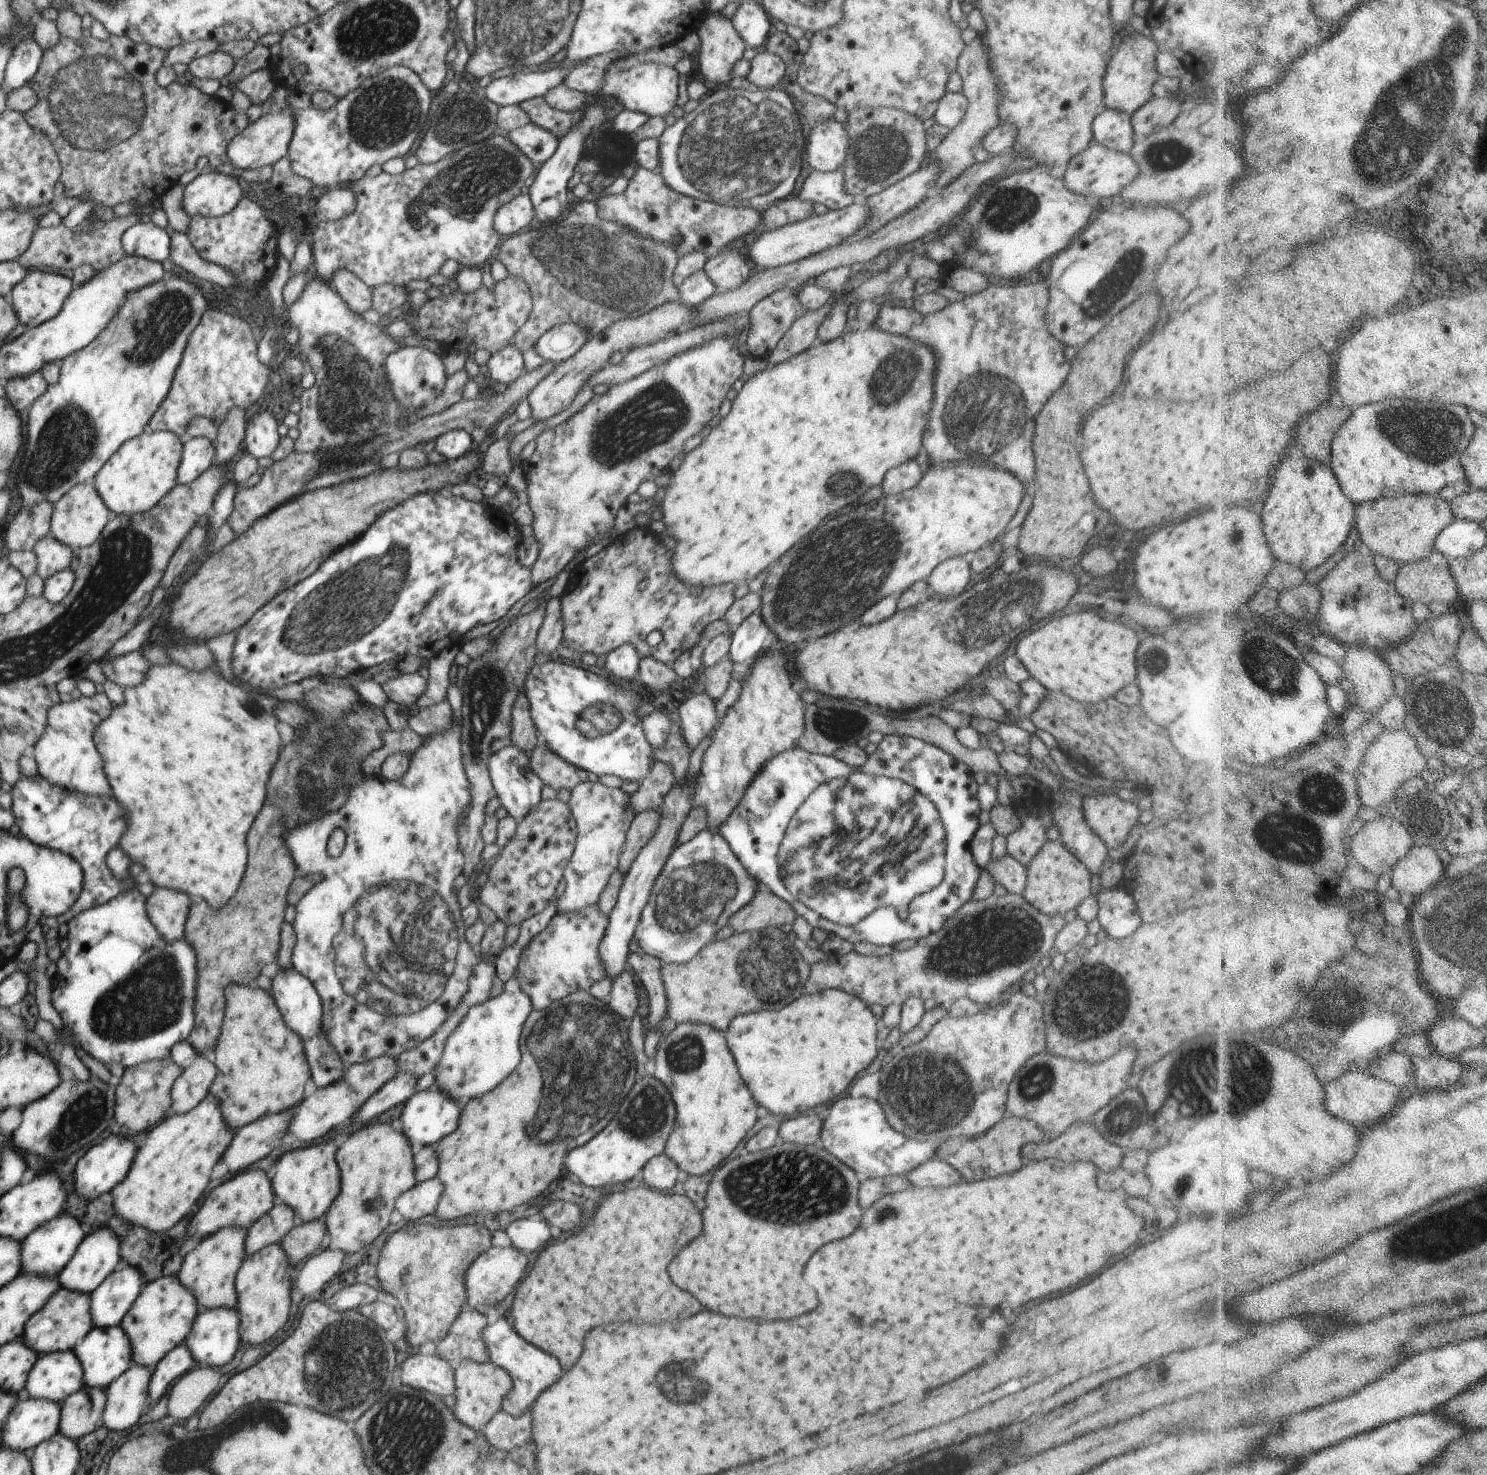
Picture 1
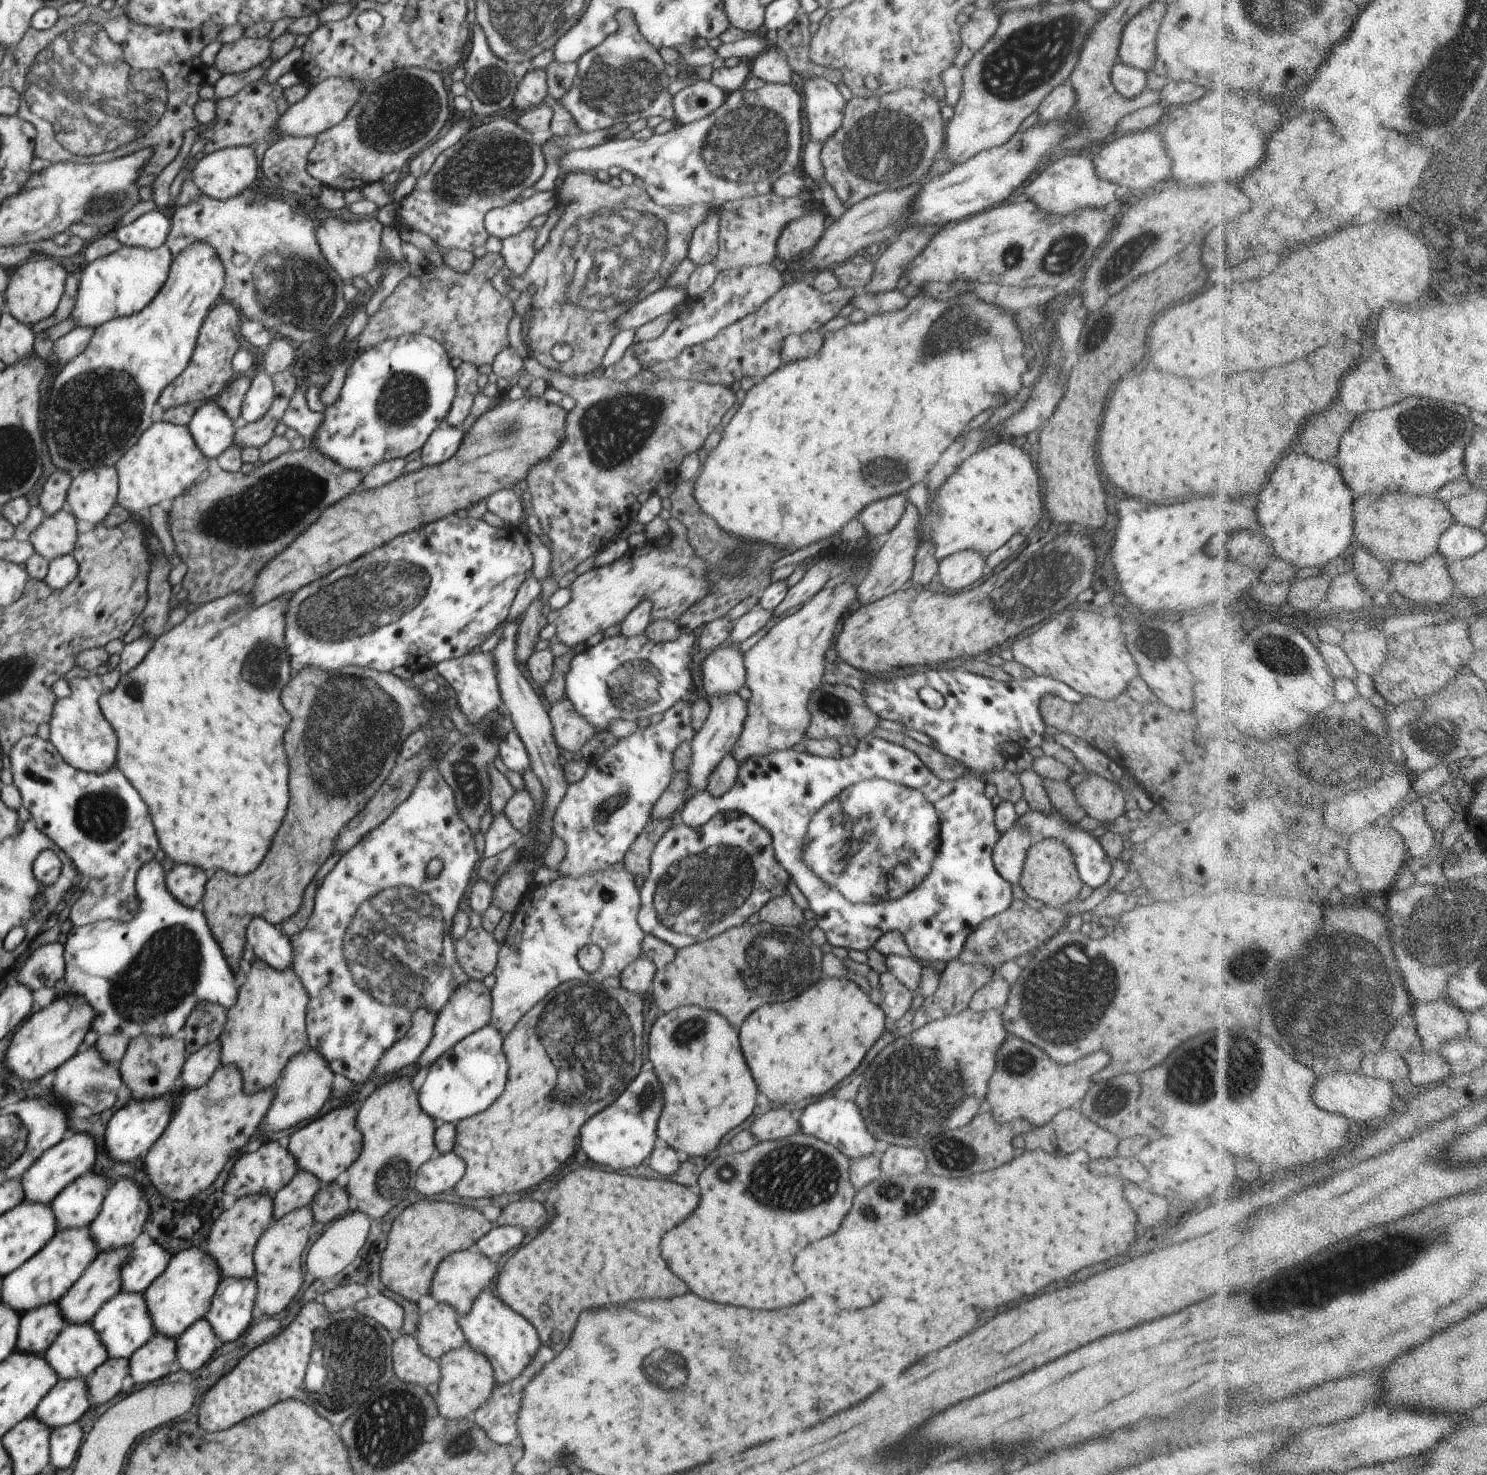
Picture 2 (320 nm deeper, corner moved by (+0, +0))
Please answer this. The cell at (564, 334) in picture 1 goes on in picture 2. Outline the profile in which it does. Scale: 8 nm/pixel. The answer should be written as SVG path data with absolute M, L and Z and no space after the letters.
M666 285L645 299L635 300L630 305L628 304L625 315L621 316L615 325L621 330L640 328L654 318L676 309L681 303L686 302L687 298L688 294L684 286Z

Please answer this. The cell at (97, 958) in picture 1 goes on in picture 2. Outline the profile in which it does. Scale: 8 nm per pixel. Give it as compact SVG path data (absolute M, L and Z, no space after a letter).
M152 859L138 871L135 887L137 888L137 897L139 898L139 908L137 914L131 921L127 923L122 921L115 921L114 919L100 921L94 924L87 924L82 927L73 927L67 936L64 938L65 950L63 957L65 958L65 975L69 992L82 995L86 1001L91 1004L93 1011L95 1012L91 1030L98 1032L99 1035L118 1034L126 1035L128 1038L134 1038L138 1035L156 1035L156 1036L174 1036L176 1032L180 1032L186 1024L186 1019L190 1016L192 1009L198 1002L210 1001L224 1008L229 1009L233 1004L236 1004L237 994L239 988L236 988L236 977L232 972L228 961L225 959L223 950L212 936L211 928L208 928L208 923L200 906L187 907L184 903L181 903L174 895L167 889L165 885L165 871L162 866Z

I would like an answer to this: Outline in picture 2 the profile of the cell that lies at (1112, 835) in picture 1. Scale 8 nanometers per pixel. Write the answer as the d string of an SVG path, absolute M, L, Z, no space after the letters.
M1089 775L1075 786L1074 791L1079 805L1102 825L1126 812L1128 796L1114 779Z

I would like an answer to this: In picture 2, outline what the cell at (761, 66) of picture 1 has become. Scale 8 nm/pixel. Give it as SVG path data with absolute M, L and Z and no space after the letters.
M778 46L762 51L751 66L751 75L762 78L766 83L786 84L792 80L792 70L785 52Z

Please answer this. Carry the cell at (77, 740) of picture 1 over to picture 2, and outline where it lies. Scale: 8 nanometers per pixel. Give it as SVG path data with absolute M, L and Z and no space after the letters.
M117 666L106 674L92 672L87 678L73 678L69 681L69 695L55 702L49 722L49 741L65 762L76 770L100 774L112 768L116 762L117 734L102 714L99 698L113 691L120 677L121 670Z

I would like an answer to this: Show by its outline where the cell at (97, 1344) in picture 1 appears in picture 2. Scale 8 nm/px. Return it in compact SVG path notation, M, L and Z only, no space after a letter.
M120 1291L104 1303L94 1315L92 1328L107 1348L109 1358L129 1359L136 1350L146 1344L156 1333L143 1292Z

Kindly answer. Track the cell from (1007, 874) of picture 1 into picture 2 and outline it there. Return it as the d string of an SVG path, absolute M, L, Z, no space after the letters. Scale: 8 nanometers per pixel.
M1021 827L1008 829L992 849L992 863L998 874L1011 885L1020 880L1028 849L1035 839Z

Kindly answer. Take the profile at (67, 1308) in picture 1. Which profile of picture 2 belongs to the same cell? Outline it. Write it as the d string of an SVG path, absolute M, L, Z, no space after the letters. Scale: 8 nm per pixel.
M126 1245L109 1251L100 1251L86 1267L82 1276L70 1287L70 1290L58 1301L61 1313L68 1323L91 1323L100 1307L121 1291L121 1268L127 1261L132 1245Z

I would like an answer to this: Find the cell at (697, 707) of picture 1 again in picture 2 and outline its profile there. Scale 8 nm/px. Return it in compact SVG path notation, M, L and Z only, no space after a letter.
M726 643L714 649L703 661L704 686L700 695L710 700L714 695L738 693L746 684L746 665L738 643Z

